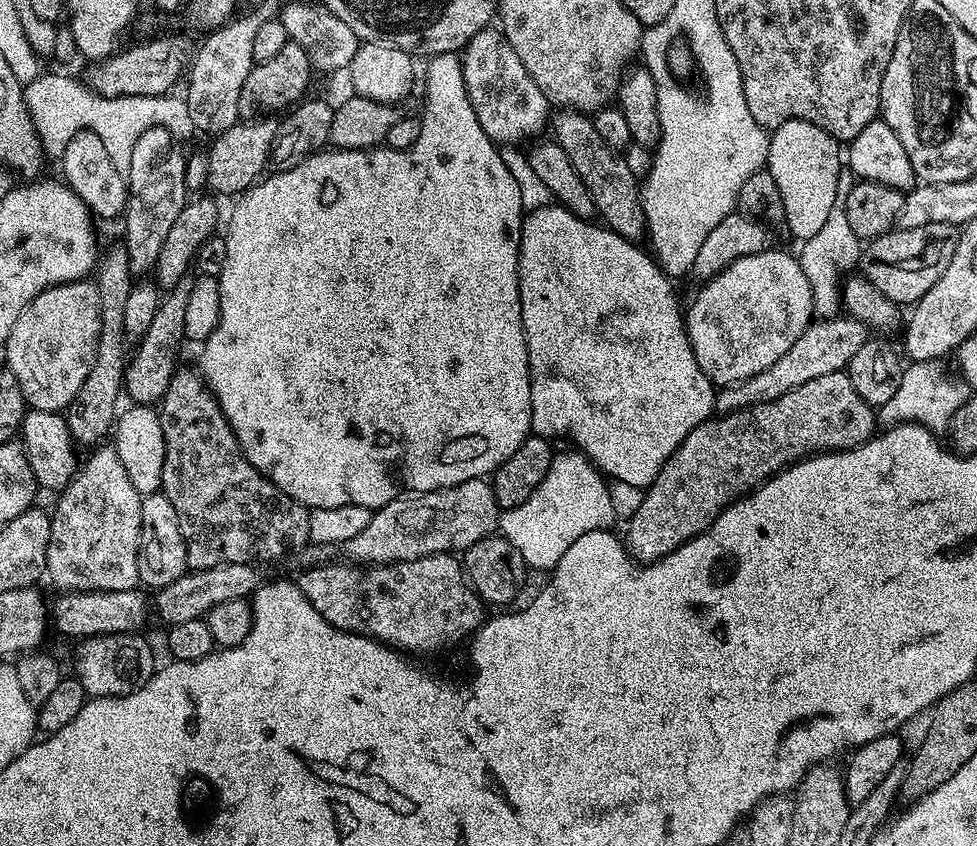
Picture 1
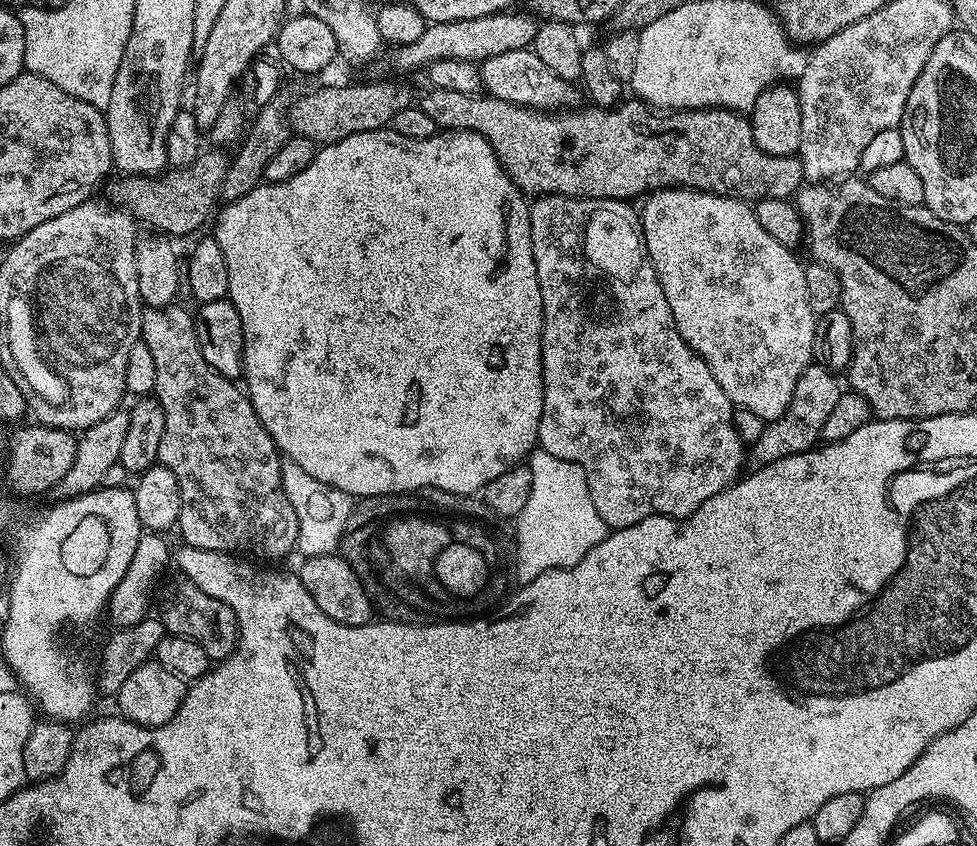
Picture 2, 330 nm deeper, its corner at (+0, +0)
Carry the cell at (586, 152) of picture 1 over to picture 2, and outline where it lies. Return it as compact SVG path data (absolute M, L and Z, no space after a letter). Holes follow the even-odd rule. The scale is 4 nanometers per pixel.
M519 48L494 55L493 58L481 61L479 70L483 91L494 98L541 110L568 110L577 103L577 85L554 74L533 49Z

